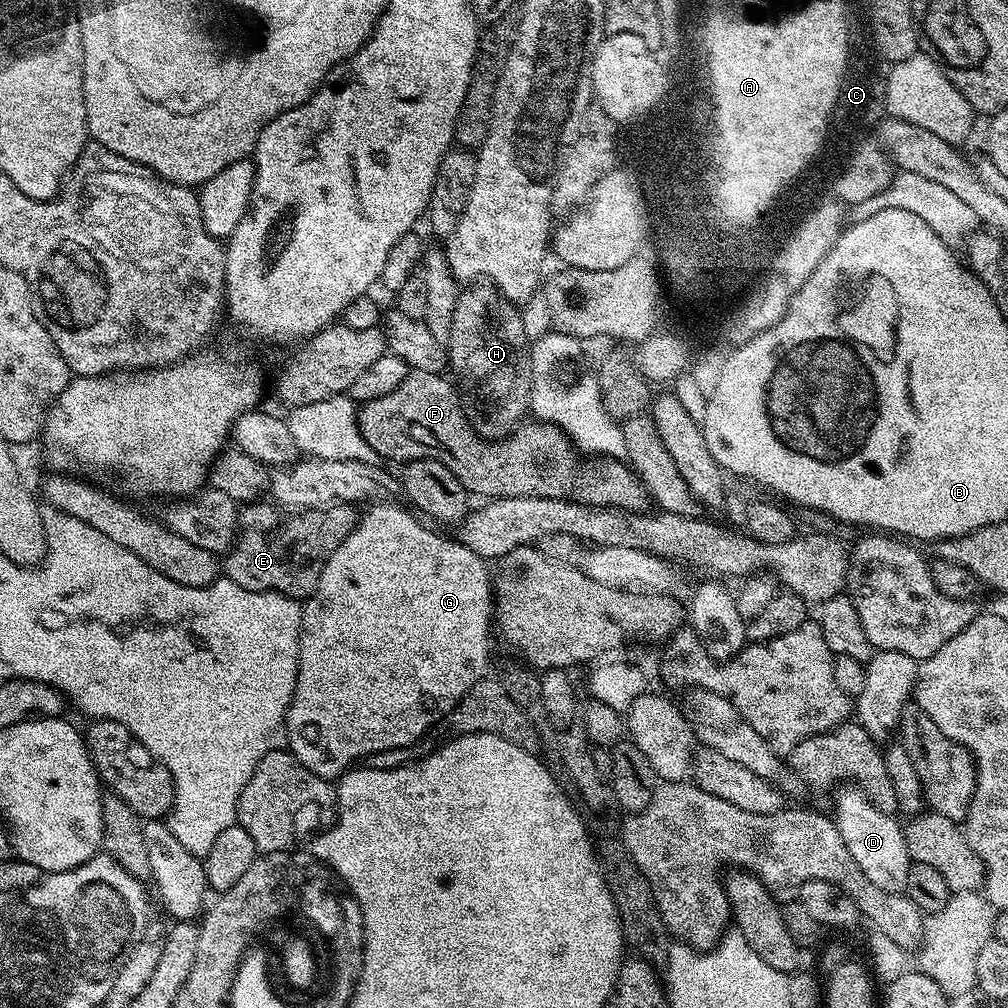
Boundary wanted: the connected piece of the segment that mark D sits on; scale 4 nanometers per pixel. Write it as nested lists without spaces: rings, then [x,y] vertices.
[[[851,782],[837,787],[835,796],[836,828],[842,834],[842,842],[846,842],[846,850],[850,850],[850,858],[858,862],[862,874],[866,874],[866,878],[870,878],[874,886],[887,892],[903,893],[910,859],[901,821],[898,822],[896,816],[887,816],[882,810],[878,810],[878,806],[874,806],[866,798],[864,791]]]

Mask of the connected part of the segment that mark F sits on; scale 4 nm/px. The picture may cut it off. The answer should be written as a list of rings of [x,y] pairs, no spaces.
[[[436,370],[409,371],[405,380],[394,390],[382,394],[381,397],[363,401],[358,408],[358,419],[360,434],[375,455],[377,452],[388,460],[400,460],[399,462],[418,458],[442,462],[442,466],[451,470],[458,478],[458,482],[462,482],[462,486],[473,497],[558,496],[581,504],[591,504],[593,508],[625,508],[627,512],[643,512],[650,504],[644,483],[623,459],[600,458],[595,461],[597,464],[583,464],[579,460],[581,457],[574,451],[573,442],[567,433],[552,423],[521,423],[511,433],[512,444],[493,442],[481,436],[458,395],[458,388],[455,388],[446,377],[439,376]]]

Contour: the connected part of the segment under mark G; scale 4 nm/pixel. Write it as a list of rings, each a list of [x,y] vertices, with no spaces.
[[[388,502],[373,503],[369,507],[373,508],[365,516],[363,513],[357,519],[356,527],[350,530],[350,534],[338,546],[338,550],[330,554],[330,558],[320,571],[318,586],[312,595],[303,601],[300,613],[300,661],[296,675],[296,689],[286,714],[288,731],[286,748],[298,758],[298,762],[302,762],[302,766],[306,766],[314,774],[329,782],[343,776],[357,762],[367,761],[369,756],[382,750],[413,747],[417,743],[415,740],[431,724],[436,724],[439,720],[441,723],[464,694],[478,681],[485,679],[487,672],[484,671],[488,668],[488,624],[490,628],[490,613],[494,608],[494,588],[490,583],[490,568],[484,557],[474,554],[474,550],[460,543],[459,539],[447,540],[446,537],[431,532],[427,528],[429,525],[407,507],[404,509],[396,504],[384,503]]]

